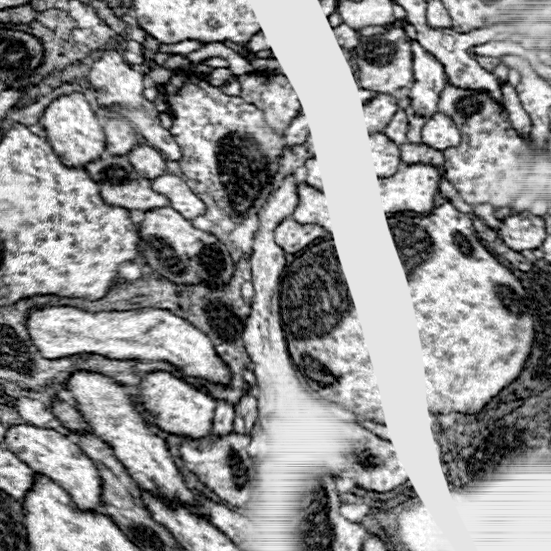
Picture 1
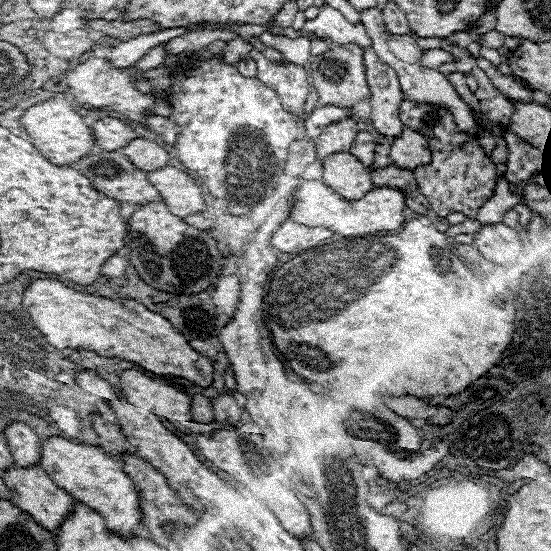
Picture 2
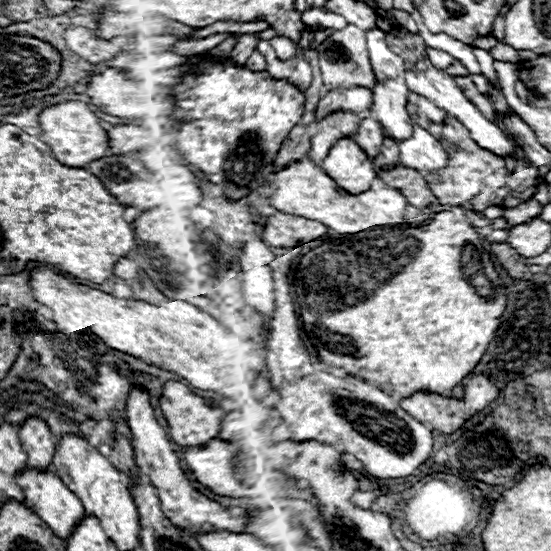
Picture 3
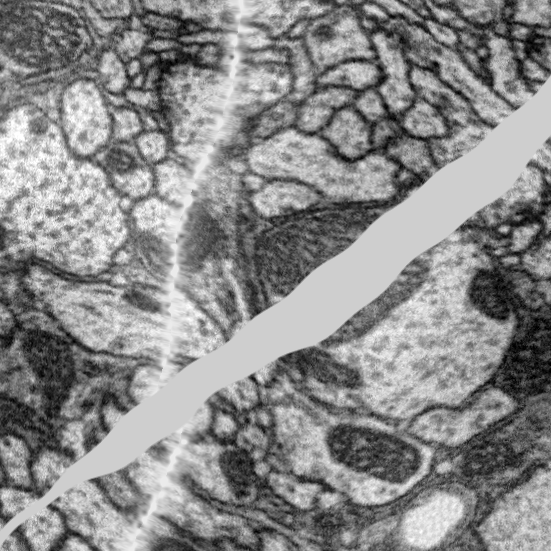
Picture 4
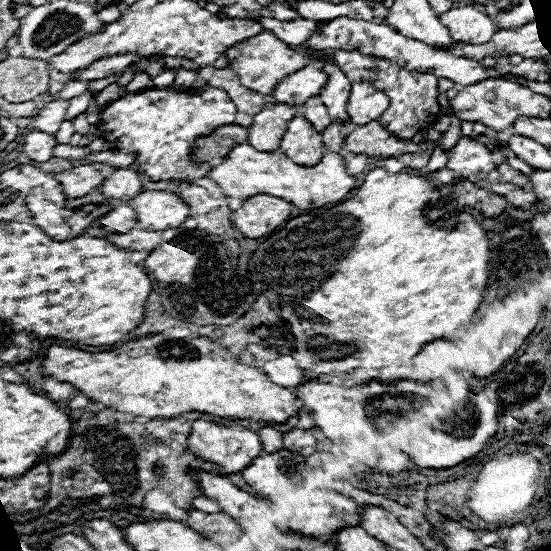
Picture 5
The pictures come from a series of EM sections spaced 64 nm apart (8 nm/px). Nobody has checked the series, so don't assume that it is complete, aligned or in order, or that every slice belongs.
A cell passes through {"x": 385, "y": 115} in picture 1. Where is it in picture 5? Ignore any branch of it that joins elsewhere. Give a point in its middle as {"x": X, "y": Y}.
{"x": 268, "y": 127}

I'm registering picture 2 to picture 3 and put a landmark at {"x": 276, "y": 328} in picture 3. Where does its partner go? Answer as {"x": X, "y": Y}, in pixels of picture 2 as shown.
{"x": 240, "y": 337}

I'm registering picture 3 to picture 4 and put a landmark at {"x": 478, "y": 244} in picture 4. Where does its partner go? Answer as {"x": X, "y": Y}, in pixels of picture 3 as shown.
{"x": 466, "y": 224}

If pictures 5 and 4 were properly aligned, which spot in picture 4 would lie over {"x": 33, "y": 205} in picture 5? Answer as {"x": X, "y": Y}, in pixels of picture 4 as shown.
{"x": 69, "y": 106}

